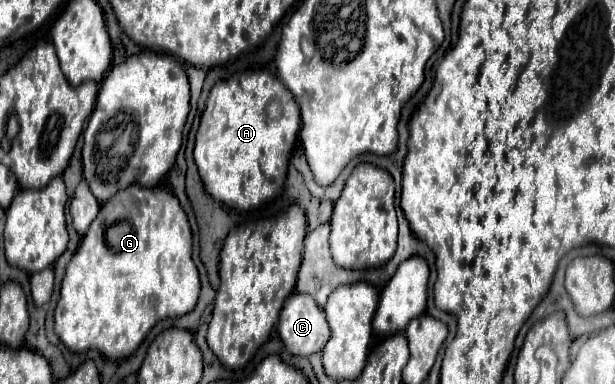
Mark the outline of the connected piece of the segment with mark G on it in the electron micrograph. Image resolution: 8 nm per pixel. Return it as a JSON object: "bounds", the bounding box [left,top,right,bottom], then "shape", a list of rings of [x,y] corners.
{"bounds":[54,184,200,360],"shape":[[[132,184],[100,208],[92,228],[72,256],[54,312],[54,332],[72,352],[100,350],[110,360],[130,358],[156,322],[192,312],[198,294],[200,278],[192,262],[192,232],[178,198],[166,186],[144,188]]]}

